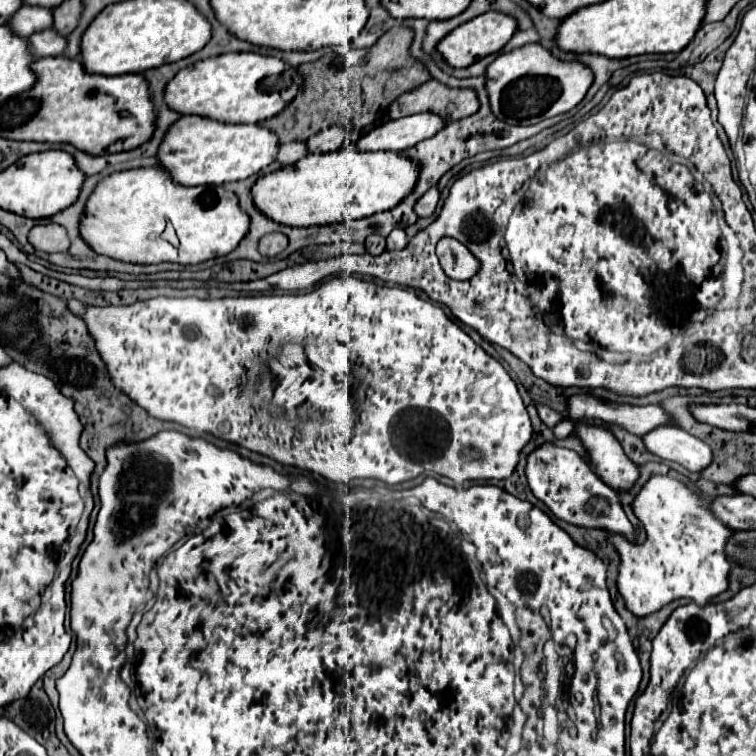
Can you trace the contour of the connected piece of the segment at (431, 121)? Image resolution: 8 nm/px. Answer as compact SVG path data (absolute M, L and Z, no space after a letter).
M417 113L409 117L401 117L395 121L387 121L379 127L365 131L351 145L361 151L403 151L413 147L415 143L433 137L437 129L445 127L445 119L433 113Z

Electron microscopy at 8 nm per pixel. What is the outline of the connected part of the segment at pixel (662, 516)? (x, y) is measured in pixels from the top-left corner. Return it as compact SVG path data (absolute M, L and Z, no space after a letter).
M651 475L631 507L645 529L645 543L629 543L615 535L609 535L607 541L621 559L617 591L635 617L647 617L683 597L703 607L727 591L731 565L725 555L725 545L733 529L713 515L711 499L669 475Z

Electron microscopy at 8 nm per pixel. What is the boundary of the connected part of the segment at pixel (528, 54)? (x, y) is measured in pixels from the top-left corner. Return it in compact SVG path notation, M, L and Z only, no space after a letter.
M529 43L497 55L497 59L487 65L485 79L491 111L497 119L509 125L535 125L547 117L571 111L585 97L593 83L593 73L577 61L563 63L555 59L539 43Z

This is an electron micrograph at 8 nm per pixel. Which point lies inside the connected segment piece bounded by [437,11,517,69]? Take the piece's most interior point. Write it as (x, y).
(486, 34)

